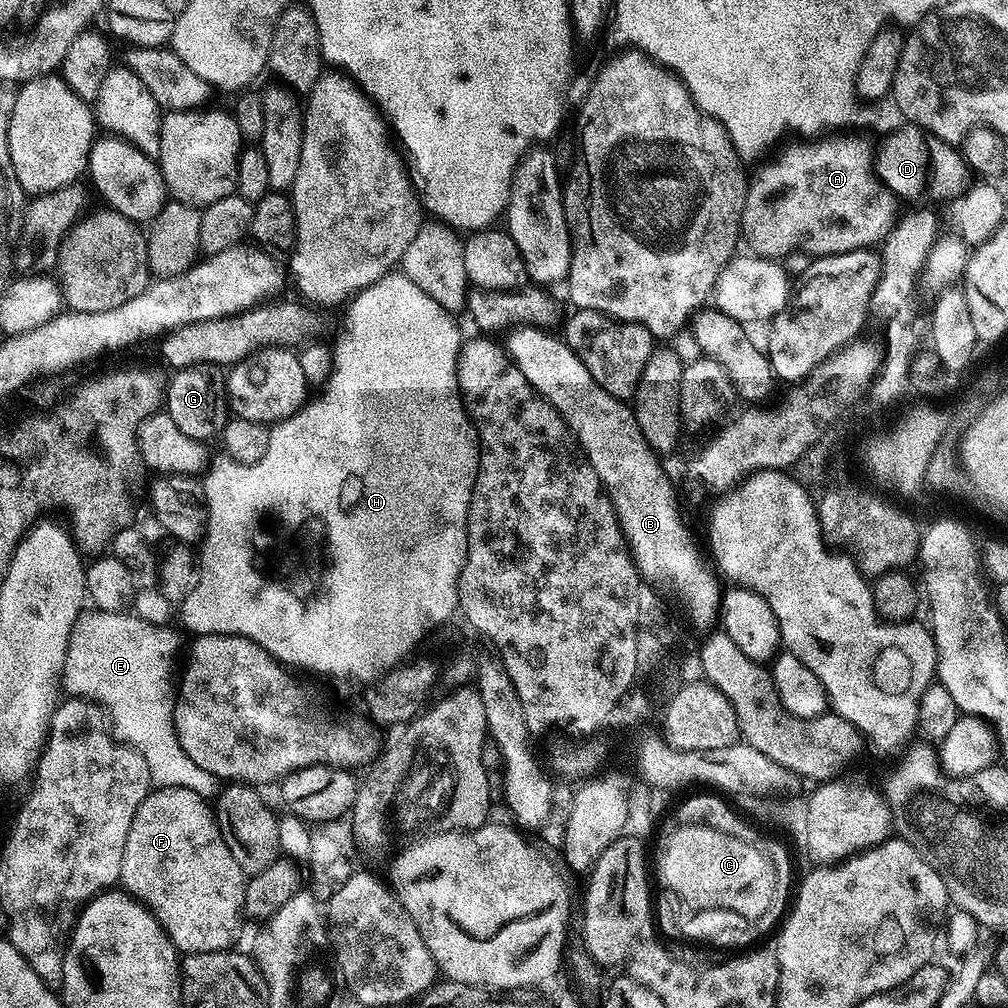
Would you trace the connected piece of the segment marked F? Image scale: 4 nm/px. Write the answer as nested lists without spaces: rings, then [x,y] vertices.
[[[156,788],[149,791],[142,806],[138,806],[138,814],[134,814],[134,822],[130,822],[130,834],[126,834],[119,883],[123,891],[148,905],[177,952],[222,952],[235,945],[232,943],[244,910],[246,873],[234,862],[230,846],[226,846],[226,838],[222,838],[222,830],[218,830],[213,805],[205,797],[194,794],[194,790]]]

